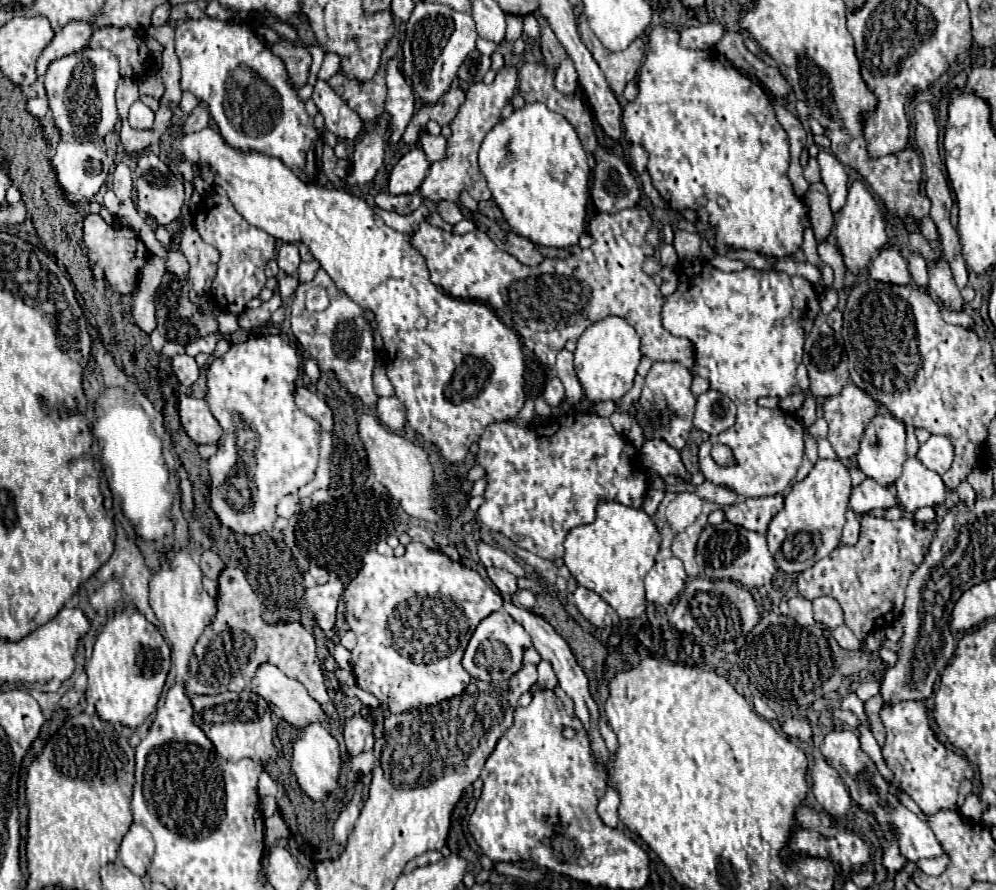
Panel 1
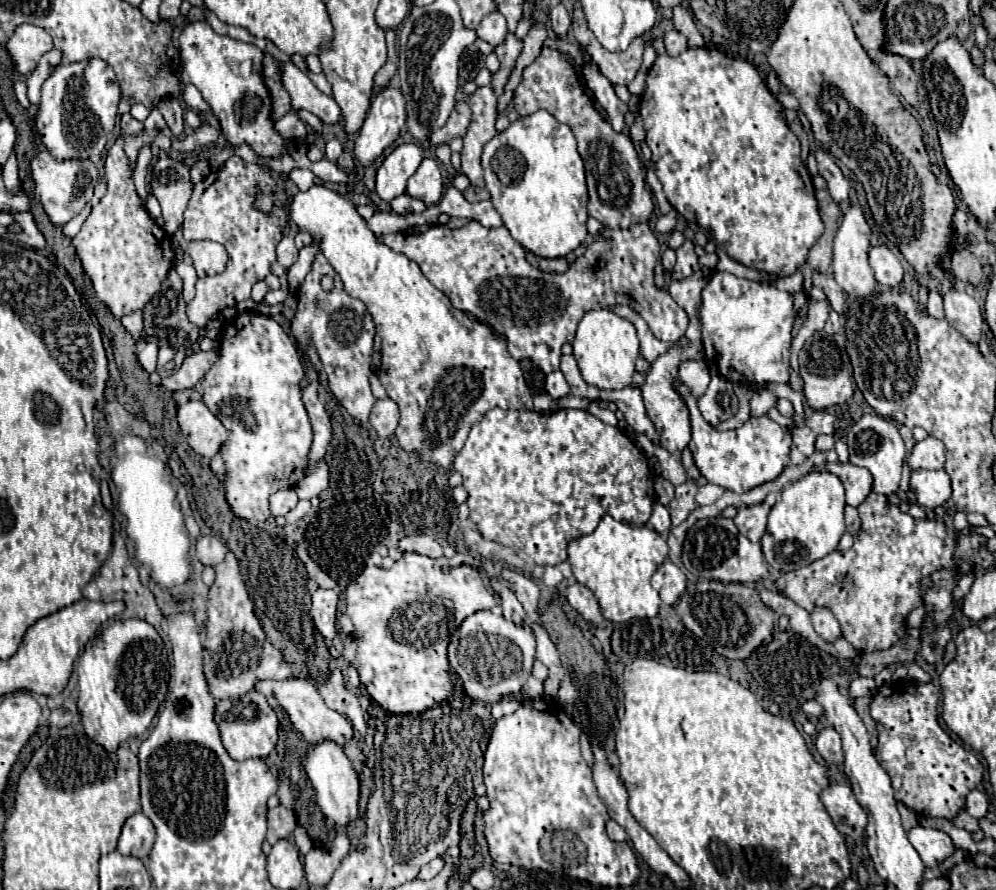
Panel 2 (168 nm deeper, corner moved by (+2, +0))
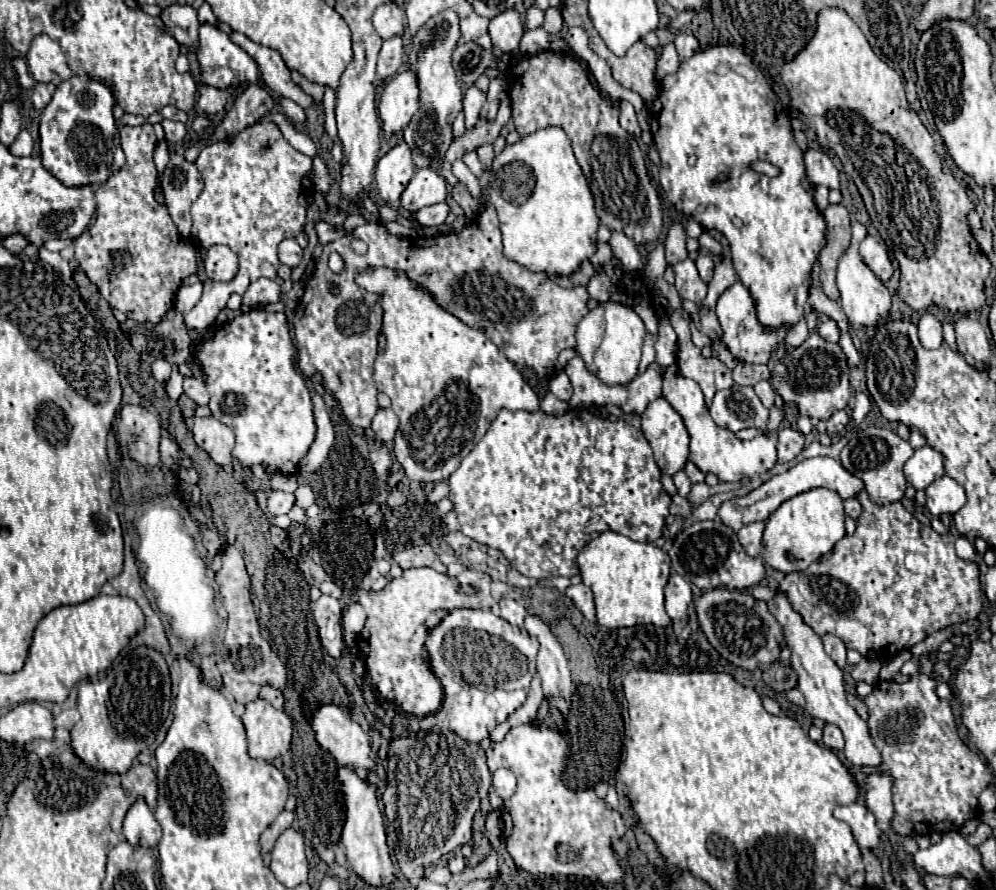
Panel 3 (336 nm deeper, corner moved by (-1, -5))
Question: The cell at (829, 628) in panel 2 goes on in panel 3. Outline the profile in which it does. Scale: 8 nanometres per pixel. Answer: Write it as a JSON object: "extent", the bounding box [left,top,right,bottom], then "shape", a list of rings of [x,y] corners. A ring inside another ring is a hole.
{"extent":[822,635,846,669],"shape":[[[824,635],[822,641],[824,641],[824,649],[832,657],[832,661],[840,669],[844,669],[846,667],[846,647],[844,647],[844,643],[836,635]]]}

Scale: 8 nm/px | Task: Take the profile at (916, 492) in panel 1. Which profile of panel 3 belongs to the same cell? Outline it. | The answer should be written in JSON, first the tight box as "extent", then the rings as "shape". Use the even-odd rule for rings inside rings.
{"extent":[926,477,966,515],"shape":[[[940,477],[936,479],[928,489],[926,489],[926,507],[930,509],[932,515],[954,515],[960,511],[966,503],[966,493],[964,489],[950,477]]]}

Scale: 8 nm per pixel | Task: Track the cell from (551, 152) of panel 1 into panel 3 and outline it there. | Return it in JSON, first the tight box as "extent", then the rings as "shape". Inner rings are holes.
{"extent":[488,127,600,275],"shape":[[[548,127],[520,139],[514,145],[506,145],[506,149],[492,163],[492,179],[488,195],[490,195],[490,205],[494,205],[494,209],[498,211],[500,231],[504,239],[504,255],[510,261],[520,263],[522,267],[536,273],[572,275],[574,271],[578,271],[582,261],[590,259],[596,253],[596,231],[600,221],[594,211],[594,199],[588,181],[582,175],[582,169],[578,167],[578,161],[570,147],[570,139],[560,127]],[[506,181],[510,181],[510,185],[516,187],[514,193],[506,191],[510,189],[506,187]]]}

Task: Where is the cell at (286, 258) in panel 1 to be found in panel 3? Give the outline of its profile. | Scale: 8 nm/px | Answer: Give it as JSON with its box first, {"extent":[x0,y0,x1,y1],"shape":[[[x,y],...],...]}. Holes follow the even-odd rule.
{"extent":[278,239,302,267],"shape":[[[284,239],[278,247],[278,257],[280,257],[280,263],[288,265],[288,267],[296,267],[300,261],[302,261],[302,247],[298,245],[296,239]]]}

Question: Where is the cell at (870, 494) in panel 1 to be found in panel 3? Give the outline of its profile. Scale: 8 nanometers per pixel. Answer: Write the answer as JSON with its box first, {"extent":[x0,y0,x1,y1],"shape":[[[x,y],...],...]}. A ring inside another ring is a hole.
{"extent":[718,457,864,531],"shape":[[[814,457],[814,459],[804,459],[800,463],[796,463],[794,467],[790,467],[786,473],[780,473],[780,475],[774,475],[772,479],[768,479],[766,483],[762,483],[760,487],[756,487],[754,491],[750,491],[748,495],[744,497],[734,497],[734,499],[728,499],[724,501],[720,507],[718,507],[718,517],[722,519],[722,523],[726,523],[730,529],[738,531],[742,525],[748,525],[748,523],[754,523],[754,521],[766,521],[770,513],[774,513],[780,503],[804,493],[804,491],[810,491],[810,489],[816,489],[816,487],[824,487],[824,489],[830,489],[830,491],[836,491],[842,499],[848,499],[848,497],[856,497],[860,489],[864,489],[864,483],[860,479],[856,479],[854,475],[850,475],[840,461],[832,459],[832,457]]]}

